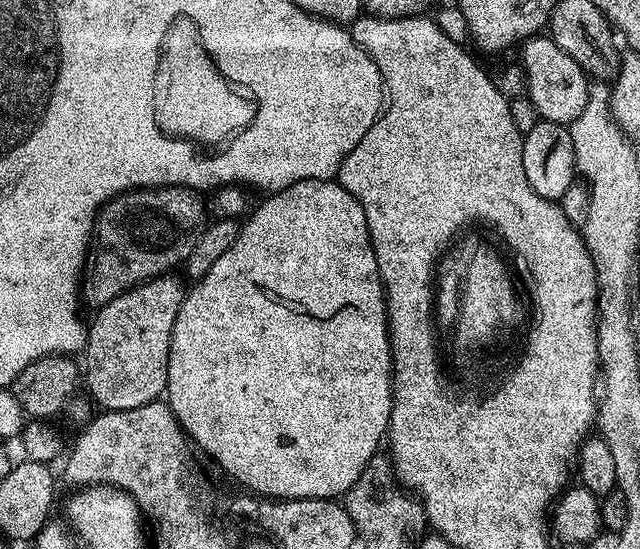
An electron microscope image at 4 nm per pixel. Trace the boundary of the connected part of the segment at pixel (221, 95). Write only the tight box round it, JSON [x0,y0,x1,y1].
[152,18,255,146]

